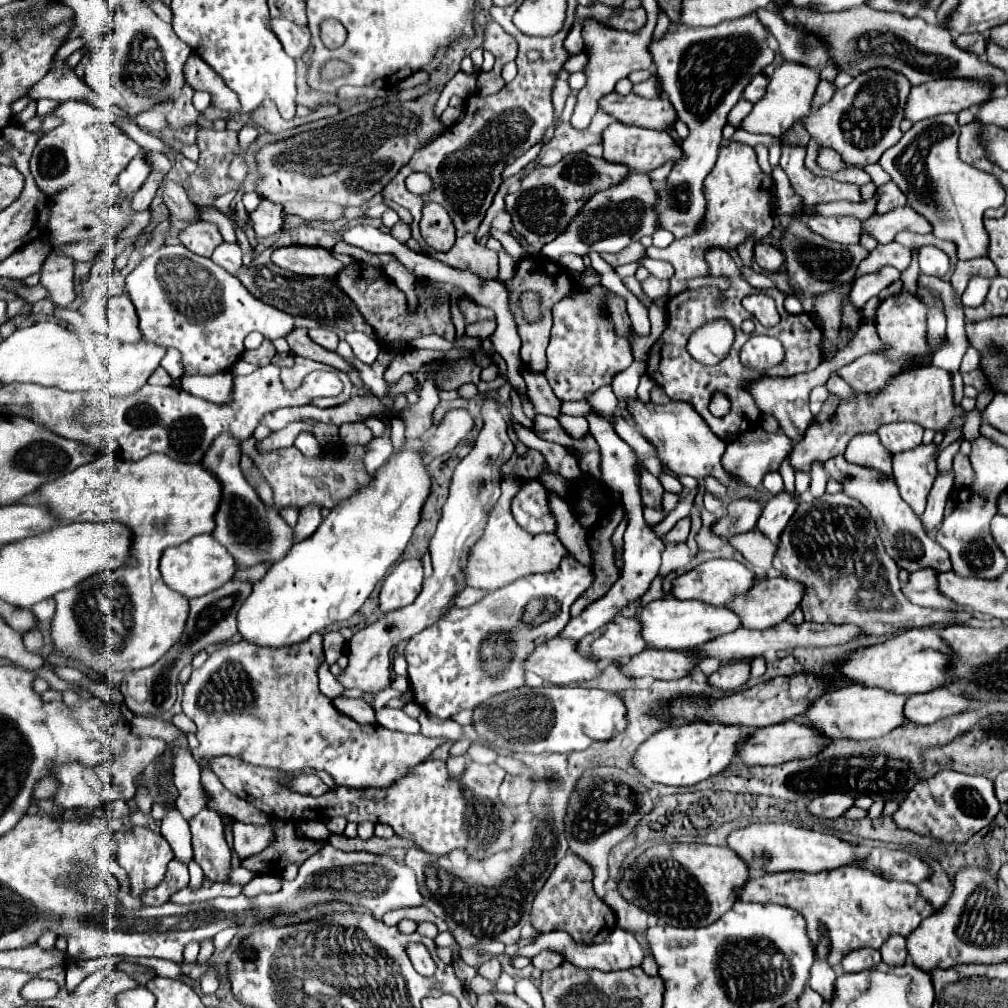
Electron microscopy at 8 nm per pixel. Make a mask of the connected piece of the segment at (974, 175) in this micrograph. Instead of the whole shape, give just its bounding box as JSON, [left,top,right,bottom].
[879,114,1005,260]

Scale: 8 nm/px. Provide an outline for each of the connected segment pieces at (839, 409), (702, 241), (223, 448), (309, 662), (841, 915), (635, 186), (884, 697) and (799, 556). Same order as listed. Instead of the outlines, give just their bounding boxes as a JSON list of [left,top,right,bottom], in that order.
[[789,364,963,474],[647,142,775,296],[201,434,295,568],[183,634,445,788],[739,866,933,966],[541,172,659,262],[803,684,907,740],[773,492,975,636]]

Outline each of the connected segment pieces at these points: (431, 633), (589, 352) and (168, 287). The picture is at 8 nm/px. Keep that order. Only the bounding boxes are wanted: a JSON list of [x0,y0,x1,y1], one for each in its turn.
[[403,552,593,718],[545,286,633,402],[125,244,297,376]]

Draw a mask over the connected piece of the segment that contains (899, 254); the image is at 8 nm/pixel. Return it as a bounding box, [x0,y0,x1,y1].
[857,242,911,276]

